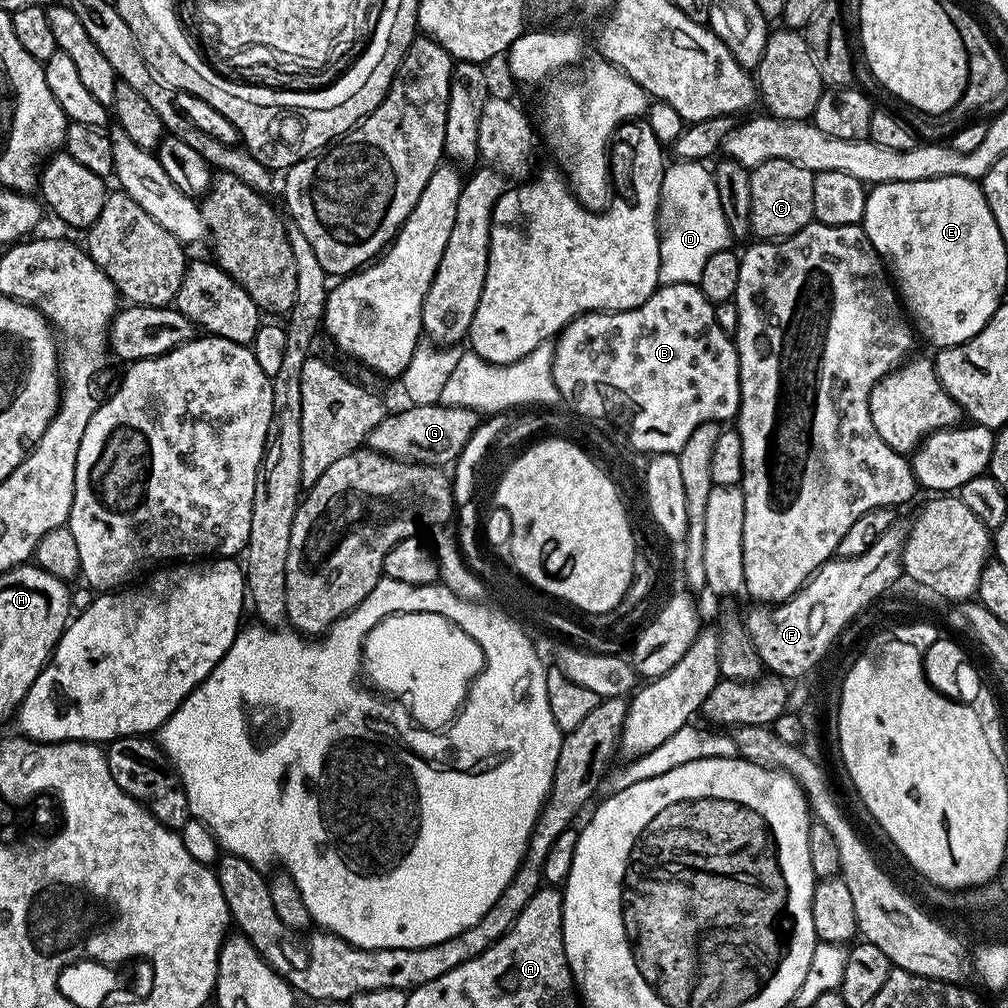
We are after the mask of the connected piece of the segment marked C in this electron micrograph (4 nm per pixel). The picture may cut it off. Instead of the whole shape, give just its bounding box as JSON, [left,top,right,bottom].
[750,160,814,242]

